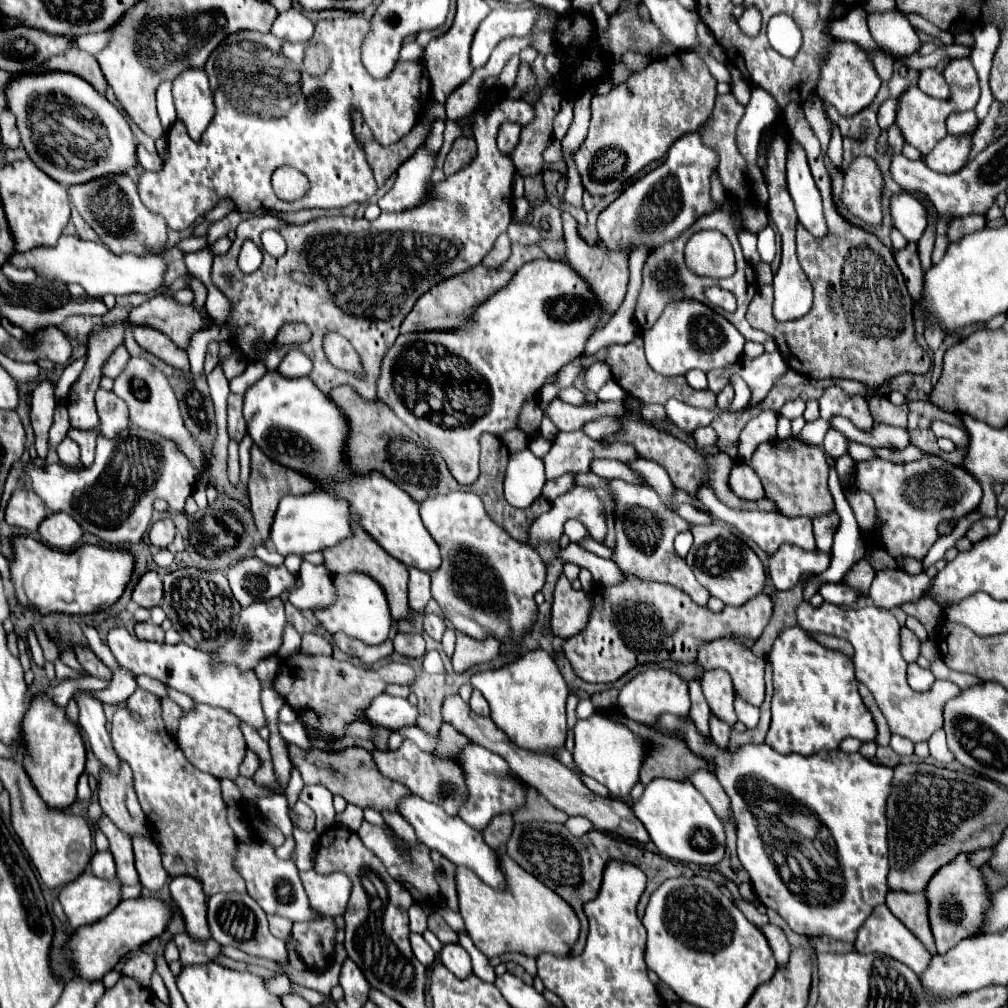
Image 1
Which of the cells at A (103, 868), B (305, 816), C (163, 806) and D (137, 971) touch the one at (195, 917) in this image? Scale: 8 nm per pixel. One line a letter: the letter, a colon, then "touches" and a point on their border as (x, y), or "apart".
A: apart
B: apart
C: touches (194, 877)
D: apart

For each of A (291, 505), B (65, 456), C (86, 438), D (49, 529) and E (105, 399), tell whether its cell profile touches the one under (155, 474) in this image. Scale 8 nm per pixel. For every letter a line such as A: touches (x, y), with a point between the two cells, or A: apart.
A: apart
B: touches (69, 465)
C: touches (95, 452)
D: touches (71, 516)
E: touches (115, 435)

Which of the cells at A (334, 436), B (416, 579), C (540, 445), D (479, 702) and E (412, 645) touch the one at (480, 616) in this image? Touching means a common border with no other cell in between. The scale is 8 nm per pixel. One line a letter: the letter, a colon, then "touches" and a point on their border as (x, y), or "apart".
A: touches (432, 537)
B: touches (430, 586)
C: apart
D: apart
E: apart

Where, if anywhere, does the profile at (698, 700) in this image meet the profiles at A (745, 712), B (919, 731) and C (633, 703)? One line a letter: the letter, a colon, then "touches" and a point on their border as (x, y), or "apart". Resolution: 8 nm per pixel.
A: apart
B: apart
C: touches (689, 699)

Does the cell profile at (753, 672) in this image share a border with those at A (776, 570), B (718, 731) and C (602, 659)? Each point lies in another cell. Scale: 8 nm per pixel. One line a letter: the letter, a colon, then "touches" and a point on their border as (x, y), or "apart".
A: apart
B: apart
C: touches (715, 639)

